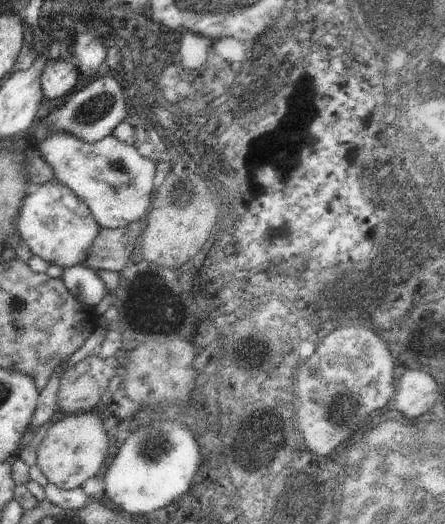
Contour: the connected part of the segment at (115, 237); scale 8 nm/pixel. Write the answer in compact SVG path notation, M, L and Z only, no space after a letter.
M146 216L127 226L116 229L101 229L92 244L89 258L83 266L91 270L121 272L126 260L139 243L139 236L146 227Z

